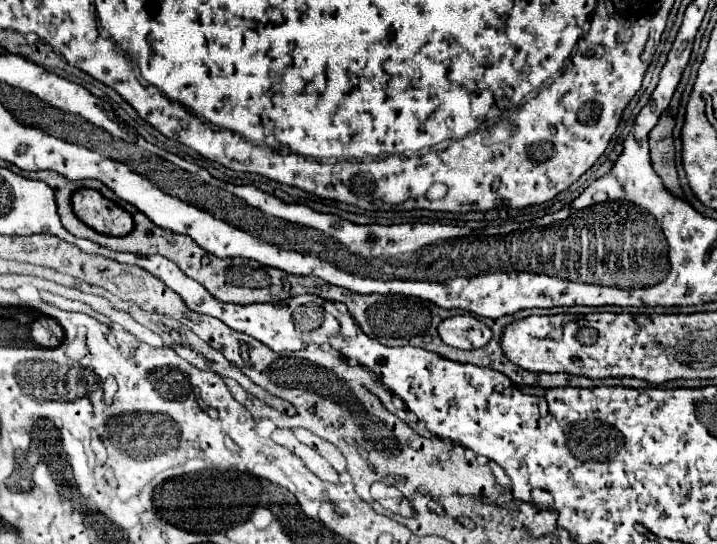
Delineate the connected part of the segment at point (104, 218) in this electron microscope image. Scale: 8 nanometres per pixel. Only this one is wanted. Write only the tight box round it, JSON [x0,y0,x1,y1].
[73,190,135,236]

